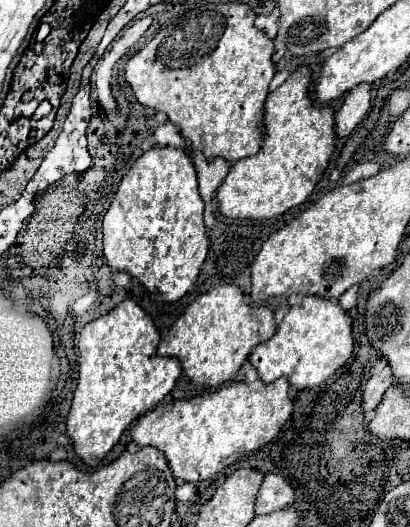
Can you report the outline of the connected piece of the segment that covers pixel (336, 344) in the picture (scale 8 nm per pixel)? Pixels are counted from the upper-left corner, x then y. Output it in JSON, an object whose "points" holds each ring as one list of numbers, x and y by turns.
{"points":[[303,296,301,302,289,308,283,322,277,326,277,332,267,342,253,348,249,362,265,384,287,376,291,388,303,390,325,382,351,358,351,352,353,336,351,318,347,316,347,312,341,310,335,300]]}

